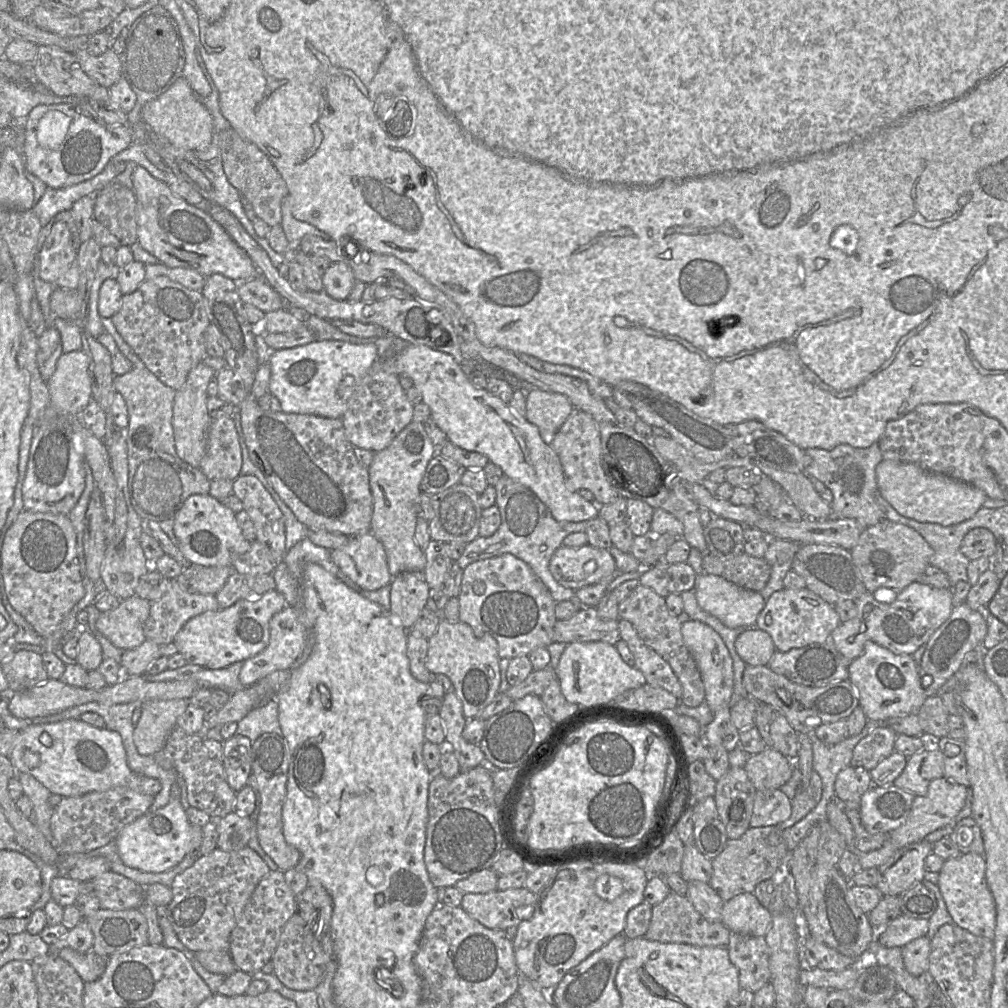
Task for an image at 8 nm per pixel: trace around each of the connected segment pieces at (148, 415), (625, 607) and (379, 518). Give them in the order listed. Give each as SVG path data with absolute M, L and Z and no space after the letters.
M102 318L105 330L130 362L129 372L114 375L113 386L124 398L128 411L125 430L128 456L128 491L132 507L140 519L160 522L173 519L185 500L193 494L208 494L210 481L199 468L183 461L177 454L173 431L176 390L150 372L114 327L111 318Z
M639 584L618 607L619 619L628 620L642 641L660 655L672 668L682 686L681 704L697 707L705 701L704 685L697 664L686 647L681 633L681 623L672 615L665 598L649 587Z
M412 420L385 449L375 452L368 467L373 496L370 532L383 544L388 568L393 577L404 572L423 572L426 558L415 541L422 491L420 484L431 459L438 452L424 423Z

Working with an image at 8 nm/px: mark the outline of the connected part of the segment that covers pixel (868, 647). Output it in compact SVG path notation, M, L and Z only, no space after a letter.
M866 641L863 652L850 662L848 680L858 694L859 706L868 720L872 721L918 714L928 698L921 683L919 666L912 655L895 654L873 641Z

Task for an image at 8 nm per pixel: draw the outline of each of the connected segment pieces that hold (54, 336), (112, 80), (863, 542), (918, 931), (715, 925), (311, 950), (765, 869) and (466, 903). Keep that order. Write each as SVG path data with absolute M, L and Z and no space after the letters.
M54 326L46 328L39 335L37 352L38 368L45 382L53 375L57 360L62 353L63 350L59 331Z
M110 48L101 56L92 56L86 50L74 56L82 70L98 85L110 89L122 78L120 57Z
M881 521L862 531L850 553L866 590L874 593L879 588L901 591L912 582L918 581L930 565L934 550L913 528L900 523Z
M900 913L884 930L878 931L877 942L888 948L902 948L916 938L927 936L929 919L910 918Z
M670 891L662 902L652 907L651 921L644 937L659 942L727 947L730 933L721 922L710 921L703 917L686 896Z
M296 911L286 922L270 960L274 964L274 974L283 985L293 990L306 991L315 988L322 981L328 956L321 942L314 938L306 922Z
M767 826L749 828L737 839L730 839L723 851L712 862L712 887L723 899L728 901L734 896L749 892L752 893L760 882L777 877L783 872L788 860L788 850L782 837L781 826Z
M522 887L483 894L466 893L463 895L461 907L482 925L506 930L531 917L536 901L537 893Z

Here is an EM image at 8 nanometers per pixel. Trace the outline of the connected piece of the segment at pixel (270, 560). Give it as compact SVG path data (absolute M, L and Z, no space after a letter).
M252 541L249 550L235 555L232 561L234 571L247 575L272 574L277 565L272 551L258 541Z

